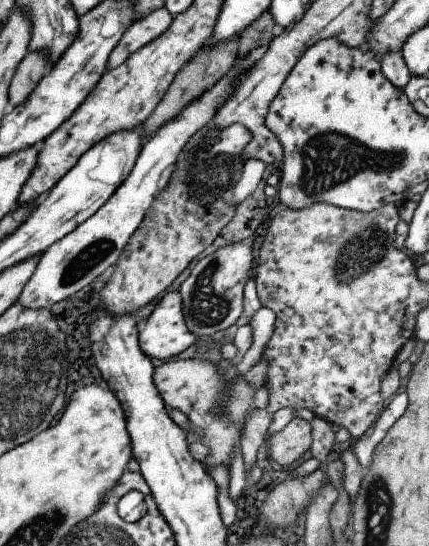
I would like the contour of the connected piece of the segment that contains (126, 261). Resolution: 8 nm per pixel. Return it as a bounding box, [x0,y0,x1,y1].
[100,123,249,315]

